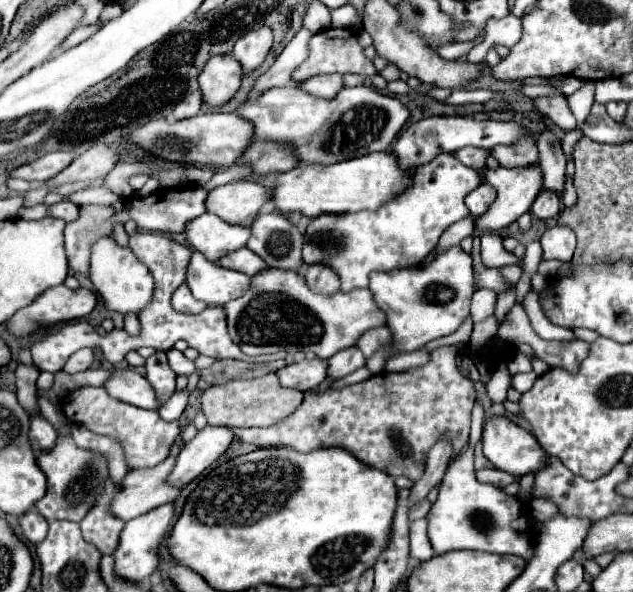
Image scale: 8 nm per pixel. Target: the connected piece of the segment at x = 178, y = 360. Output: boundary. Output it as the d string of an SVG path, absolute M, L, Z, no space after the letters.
M171 349L171 351L167 351L167 357L169 357L171 369L175 369L177 375L191 375L193 373L193 361L189 361L181 351Z

